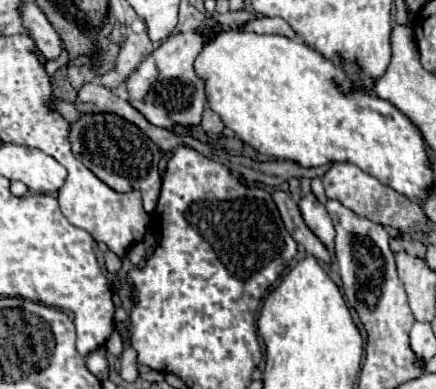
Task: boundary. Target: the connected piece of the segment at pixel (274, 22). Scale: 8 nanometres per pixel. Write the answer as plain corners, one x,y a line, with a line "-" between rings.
256,16
242,26
236,26
238,32
256,32
256,34
280,34
286,38
294,38
294,30
290,24
282,18
266,18
266,16

